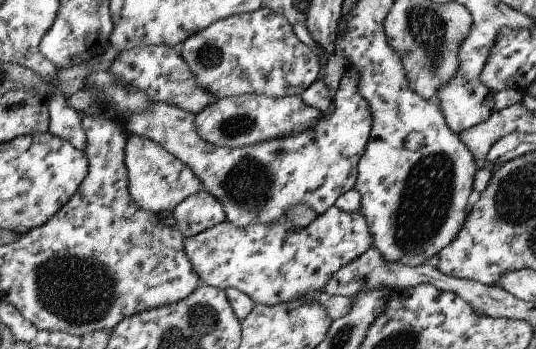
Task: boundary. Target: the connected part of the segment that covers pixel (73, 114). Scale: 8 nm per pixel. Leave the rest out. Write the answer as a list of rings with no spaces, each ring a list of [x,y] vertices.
[[[55,94],[48,100],[48,132],[64,139],[75,149],[84,151],[86,135],[81,127],[80,114],[66,104],[66,97]]]

